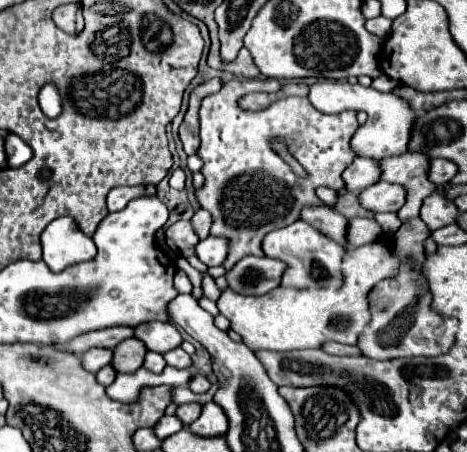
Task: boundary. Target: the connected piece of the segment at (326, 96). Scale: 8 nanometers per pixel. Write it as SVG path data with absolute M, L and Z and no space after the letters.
M326 79L310 86L308 100L317 110L326 114L340 113L346 109L356 109L368 114L366 124L360 126L350 140L350 146L356 152L356 156L378 162L378 160L384 160L390 156L400 156L406 152L406 140L410 138L410 124L414 122L416 112L406 102L402 102L398 96L382 94L372 88L364 88L360 84L348 84L344 80Z

